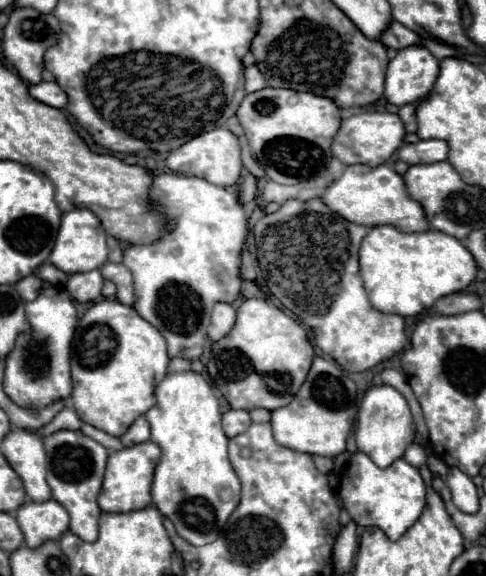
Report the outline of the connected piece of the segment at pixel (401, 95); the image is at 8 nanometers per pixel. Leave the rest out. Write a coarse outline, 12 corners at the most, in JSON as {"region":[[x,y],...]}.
{"region":[[424,46],[388,64],[384,98],[420,102],[432,90],[438,60]]}

